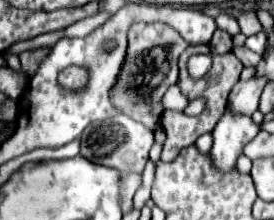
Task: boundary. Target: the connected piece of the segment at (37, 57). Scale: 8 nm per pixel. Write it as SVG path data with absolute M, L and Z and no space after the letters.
M41 48L41 50L35 50L35 52L23 52L23 54L19 56L19 60L21 60L21 70L23 70L27 76L31 76L31 74L35 72L37 62L41 62L41 60L45 58L45 52L47 52L47 48Z

